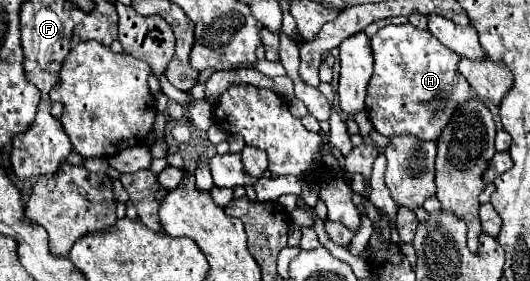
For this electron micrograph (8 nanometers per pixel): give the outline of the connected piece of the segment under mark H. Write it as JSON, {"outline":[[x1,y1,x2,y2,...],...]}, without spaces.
{"outline":[[386,25,372,37,372,53,374,53,374,73,366,91,366,113,374,123,374,129,380,135,396,137,396,135,412,135,422,141,438,141,442,129,446,129,454,111,466,101,474,99,470,83,458,73,458,55,450,53,430,31,420,31,406,25]]}

